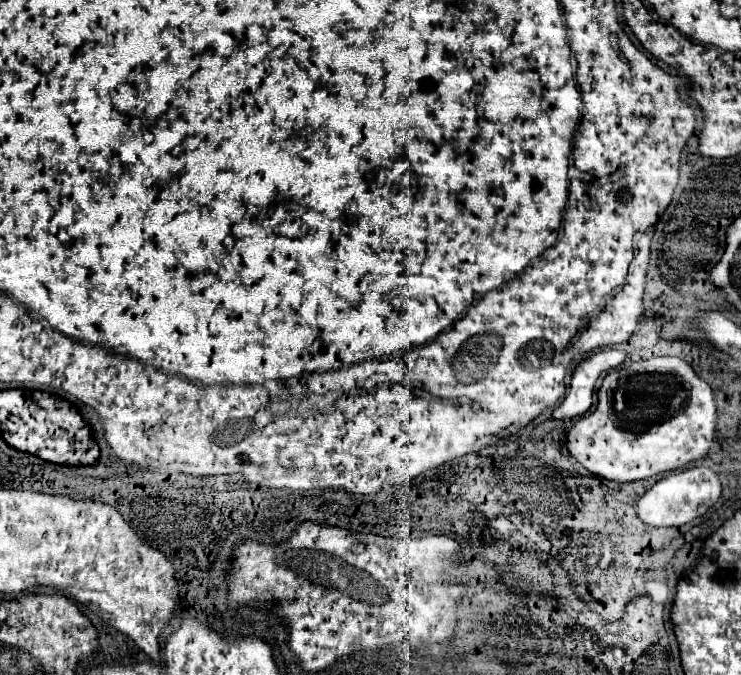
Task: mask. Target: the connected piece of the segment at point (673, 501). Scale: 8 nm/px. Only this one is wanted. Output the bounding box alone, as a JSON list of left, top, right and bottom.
[637,466,721,526]

